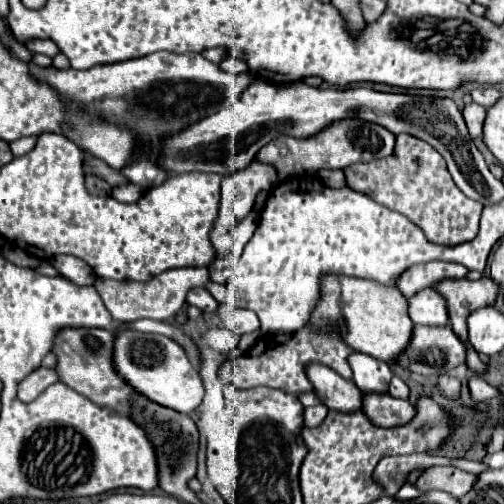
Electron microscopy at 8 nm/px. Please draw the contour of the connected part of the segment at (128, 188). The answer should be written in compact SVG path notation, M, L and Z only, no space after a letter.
M134 183L124 185L124 187L116 187L116 189L112 191L112 197L118 199L118 201L122 201L122 203L132 203L132 201L136 201L140 195L142 195L142 189L140 189L138 185L134 185Z

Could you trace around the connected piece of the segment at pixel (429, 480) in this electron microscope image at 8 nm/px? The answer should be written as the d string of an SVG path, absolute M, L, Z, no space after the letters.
M430 467L418 479L418 489L442 489L450 491L454 497L462 497L472 491L474 483L478 481L476 473L468 473L458 467Z

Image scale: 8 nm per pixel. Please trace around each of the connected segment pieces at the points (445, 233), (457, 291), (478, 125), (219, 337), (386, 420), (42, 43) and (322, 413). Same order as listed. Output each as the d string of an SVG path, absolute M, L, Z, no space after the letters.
M396 135L394 153L386 159L356 163L344 169L348 187L360 191L380 205L394 209L412 219L432 243L458 245L470 241L478 233L482 203L468 199L452 181L444 157L426 141L412 135Z
M486 275L478 281L446 279L438 283L434 289L438 289L446 297L448 313L450 313L450 327L460 339L466 335L468 315L480 307L494 305L500 293L500 285L494 283Z
M470 103L464 107L464 119L472 139L482 139L482 123L486 119L486 109L482 105Z
M212 329L212 331L206 331L204 333L206 337L202 337L212 349L216 349L216 351L230 351L233 350L234 347L237 347L240 336L236 334L232 334L228 329Z
M370 393L370 395L364 395L364 415L370 417L372 423L376 423L378 427L400 427L400 425L408 425L414 415L416 415L416 409L410 401L402 401L402 399L396 399L388 393Z
M30 39L30 41L24 43L24 47L30 49L30 51L34 51L34 53L44 53L48 57L54 57L60 51L56 47L56 43L50 41L50 39Z
M320 405L320 407L308 407L304 411L306 427L320 427L322 419L326 419L326 413L328 413L328 409L324 405Z

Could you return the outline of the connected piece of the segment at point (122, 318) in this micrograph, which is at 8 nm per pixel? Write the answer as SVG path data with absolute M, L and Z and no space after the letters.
M206 267L168 269L160 275L156 275L148 283L134 283L134 281L118 283L118 281L110 281L110 279L96 279L96 287L102 295L102 301L116 323L130 323L130 321L138 321L144 317L156 319L156 321L166 321L178 313L178 309L182 307L182 301L186 301L186 293L190 289L194 289L194 287L210 289L210 285L212 285L212 281L210 281Z

